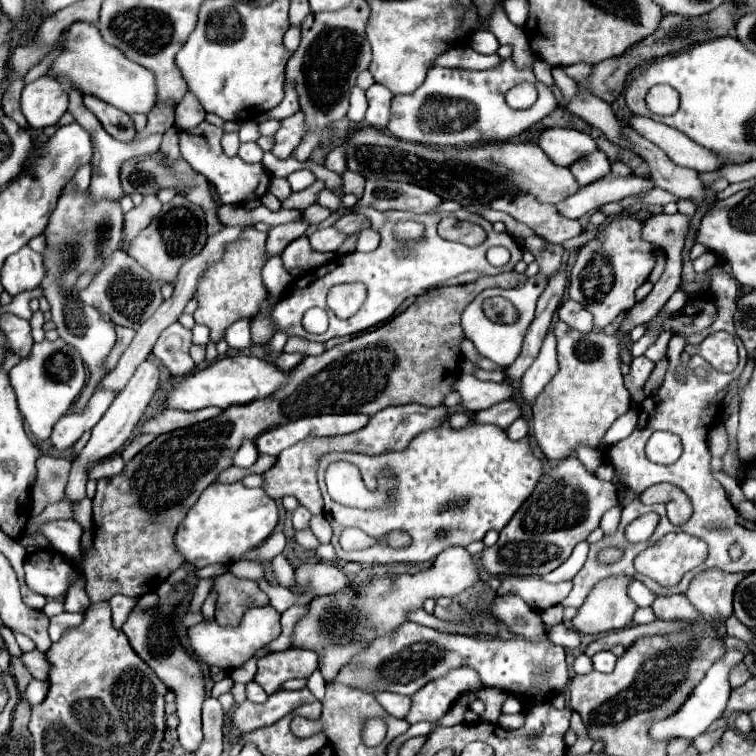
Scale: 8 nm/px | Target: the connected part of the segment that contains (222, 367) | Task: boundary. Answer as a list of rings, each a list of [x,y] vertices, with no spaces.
[[[233,356],[233,358],[217,358],[211,366],[197,370],[195,374],[187,376],[183,382],[179,382],[173,392],[167,398],[169,408],[179,408],[179,410],[201,410],[207,406],[217,406],[217,408],[229,408],[235,404],[249,404],[257,398],[267,398],[275,390],[281,388],[289,378],[289,370],[283,370],[275,366],[273,362],[255,358],[255,356]]]

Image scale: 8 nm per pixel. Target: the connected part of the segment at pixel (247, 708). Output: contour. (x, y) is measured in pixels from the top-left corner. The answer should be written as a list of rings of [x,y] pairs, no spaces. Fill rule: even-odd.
[[[309,688],[275,692],[263,704],[253,704],[253,702],[245,700],[243,704],[237,704],[233,710],[231,730],[237,730],[237,734],[241,734],[241,732],[247,734],[247,732],[253,732],[261,726],[275,724],[279,718],[283,718],[285,714],[289,714],[297,706],[313,702],[313,700],[315,698]]]

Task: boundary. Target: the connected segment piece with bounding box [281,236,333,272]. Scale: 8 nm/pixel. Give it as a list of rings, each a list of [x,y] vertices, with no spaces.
[[[301,236],[297,240],[293,240],[281,254],[283,258],[283,266],[285,270],[291,270],[291,268],[303,268],[303,272],[307,270],[313,270],[313,268],[319,268],[323,264],[327,264],[333,254],[321,254],[321,252],[315,252],[307,240],[307,236]]]

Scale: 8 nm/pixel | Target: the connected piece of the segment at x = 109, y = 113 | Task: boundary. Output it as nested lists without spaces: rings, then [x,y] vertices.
[[[83,96],[85,98],[85,106],[99,118],[99,122],[103,124],[103,128],[115,138],[115,140],[121,140],[121,142],[129,142],[135,138],[135,124],[131,120],[129,114],[121,112],[119,108],[103,102],[103,100],[97,100],[97,96]]]

